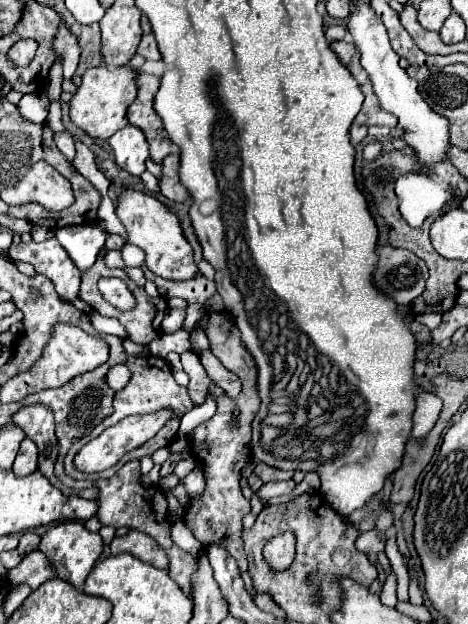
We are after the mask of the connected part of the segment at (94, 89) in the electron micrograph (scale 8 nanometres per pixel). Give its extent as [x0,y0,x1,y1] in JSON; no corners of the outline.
[71,64,137,138]

